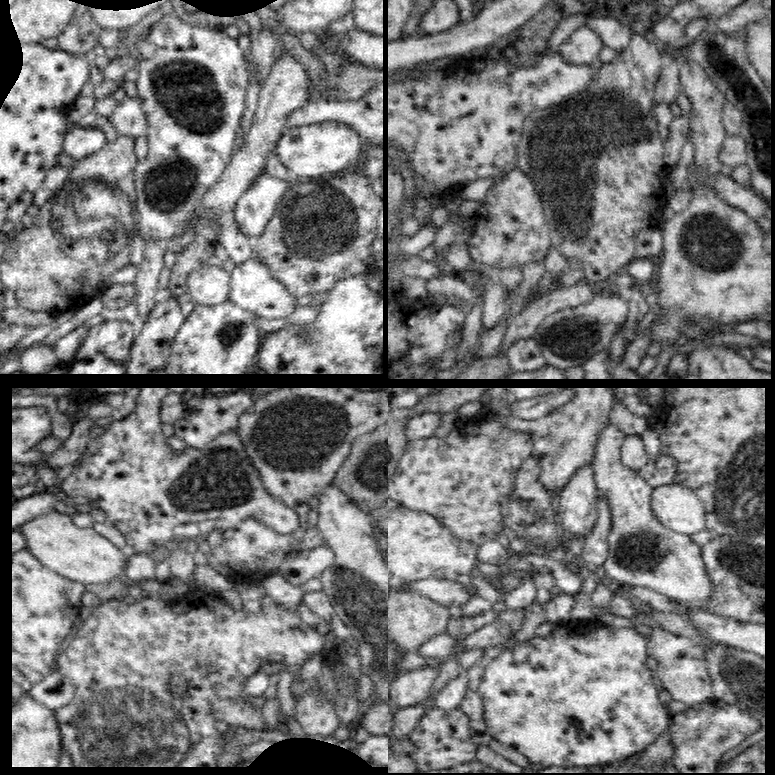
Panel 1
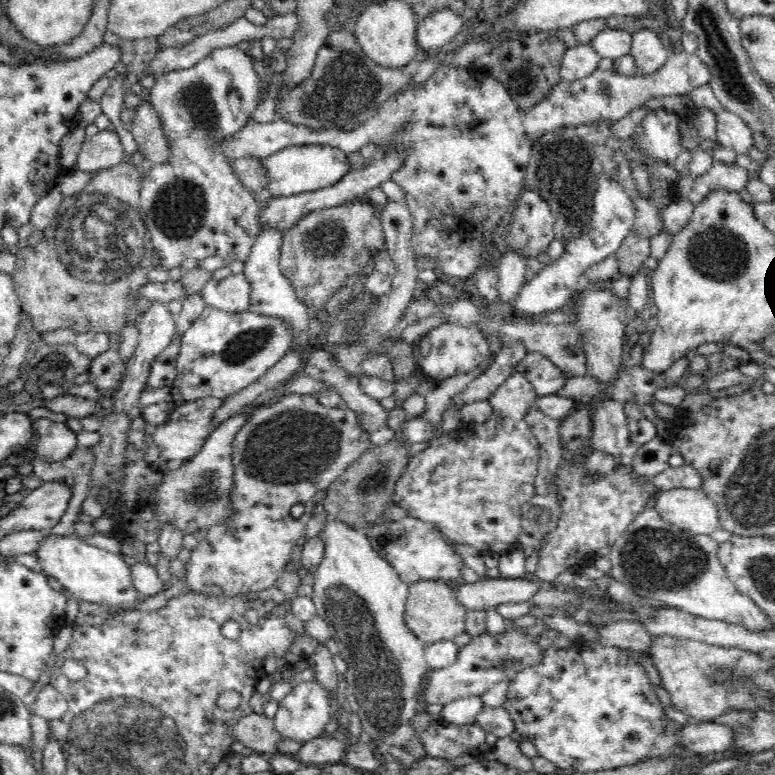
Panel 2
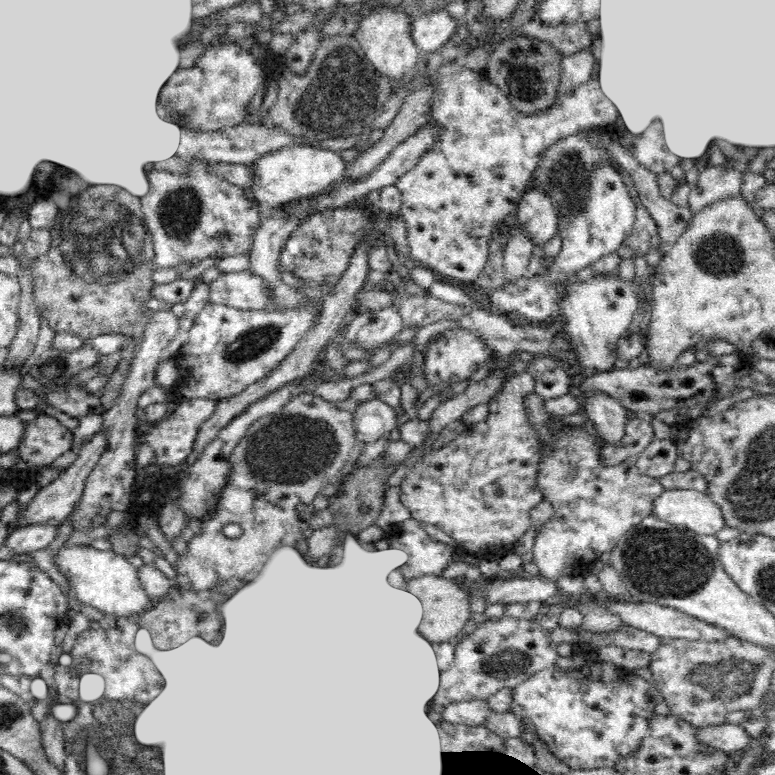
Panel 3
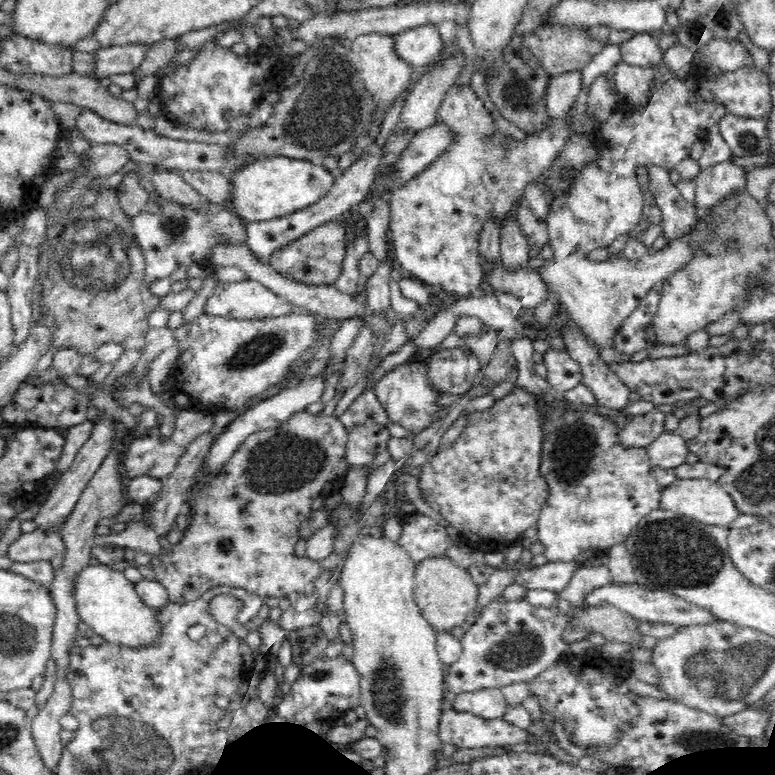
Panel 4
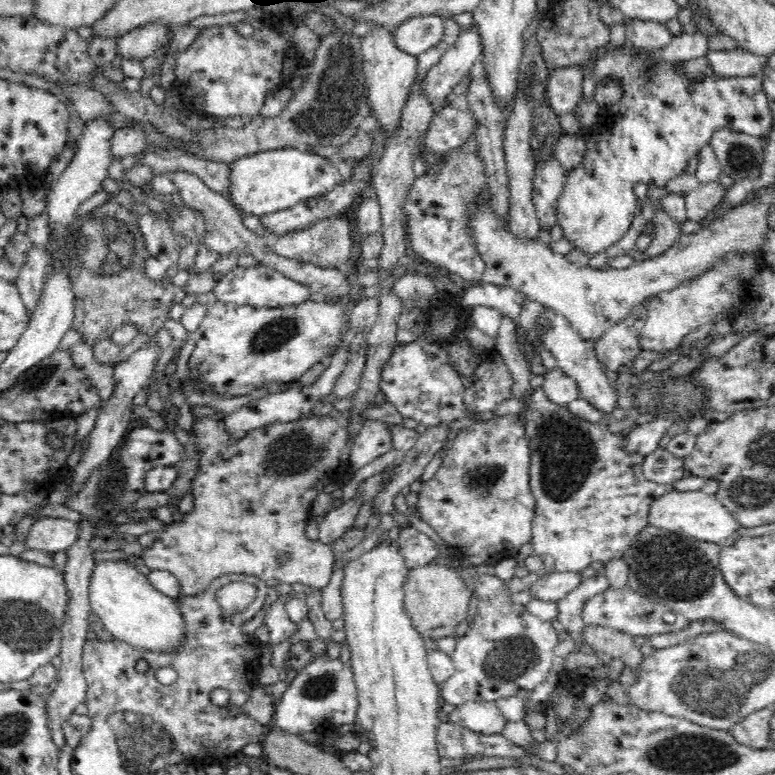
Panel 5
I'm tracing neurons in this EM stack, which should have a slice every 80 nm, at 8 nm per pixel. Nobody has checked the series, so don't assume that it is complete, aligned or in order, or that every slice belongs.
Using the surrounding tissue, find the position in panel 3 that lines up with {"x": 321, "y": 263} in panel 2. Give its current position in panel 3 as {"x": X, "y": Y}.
{"x": 321, "y": 263}

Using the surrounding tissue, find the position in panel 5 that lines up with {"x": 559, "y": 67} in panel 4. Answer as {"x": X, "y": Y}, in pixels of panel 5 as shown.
{"x": 567, "y": 55}

